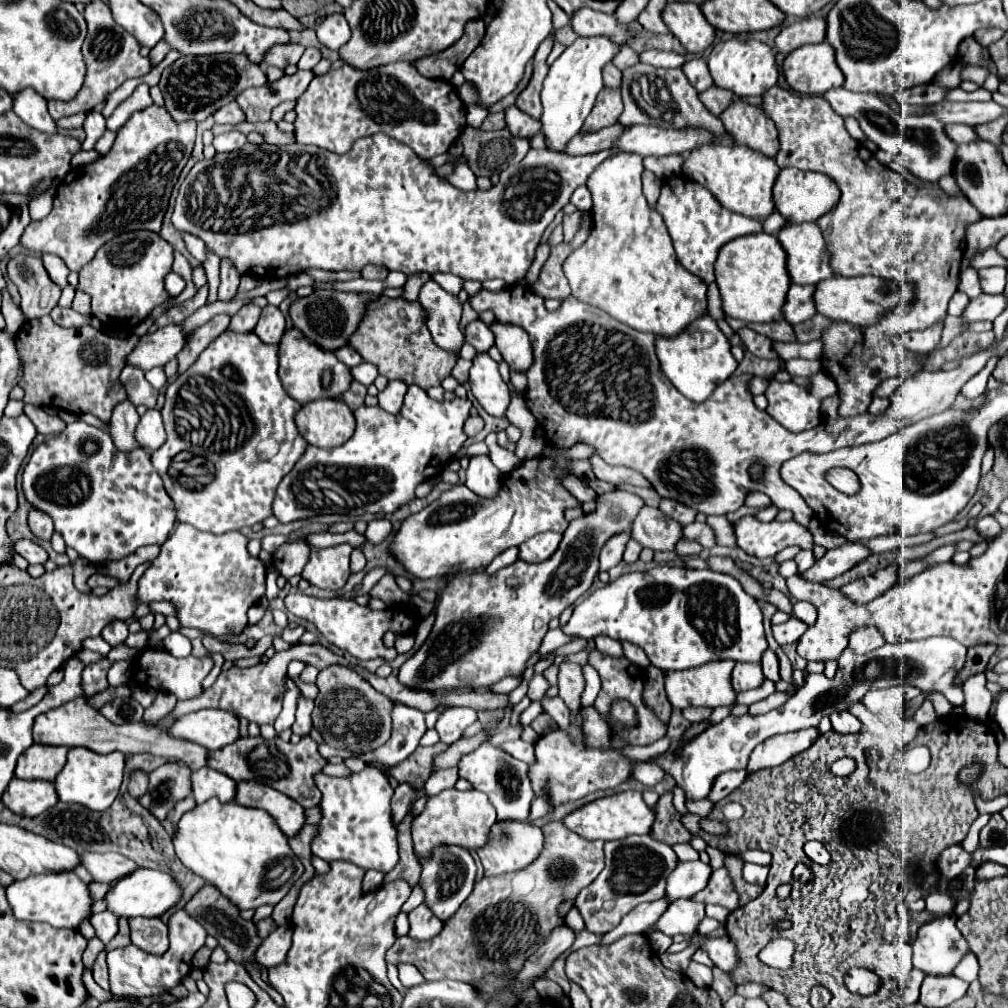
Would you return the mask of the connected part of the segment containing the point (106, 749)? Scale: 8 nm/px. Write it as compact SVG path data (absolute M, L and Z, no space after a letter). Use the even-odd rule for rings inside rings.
M83 697L67 701L65 705L59 705L57 709L39 715L33 725L33 739L35 739L35 743L43 743L43 745L85 747L99 755L121 751L123 755L149 753L149 755L159 755L159 757L167 757L167 759L181 759L193 771L199 767L205 767L205 761L207 761L205 747L191 743L191 741L183 741L179 737L173 737L169 733L169 727L161 729L161 727L157 727L153 723L145 723L145 721L129 723L129 725L113 725L111 721L101 717L101 713L97 709L93 709Z

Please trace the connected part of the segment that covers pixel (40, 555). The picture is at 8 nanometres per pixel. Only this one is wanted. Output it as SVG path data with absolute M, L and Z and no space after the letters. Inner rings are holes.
M19 539L19 541L15 541L15 551L21 555L21 557L25 557L31 565L35 565L35 563L45 563L47 559L49 559L49 555L45 553L45 549L43 547L39 547L35 541L31 541L31 539Z

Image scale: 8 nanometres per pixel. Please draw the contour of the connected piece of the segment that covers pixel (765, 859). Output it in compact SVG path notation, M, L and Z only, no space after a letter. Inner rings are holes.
M743 851L743 853L737 853L735 857L739 857L741 861L745 861L745 863L759 863L759 865L769 865L771 863L771 855L769 853L765 853L765 851Z

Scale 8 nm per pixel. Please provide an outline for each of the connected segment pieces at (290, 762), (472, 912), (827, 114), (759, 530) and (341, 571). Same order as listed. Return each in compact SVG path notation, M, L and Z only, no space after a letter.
M307 735L301 737L297 745L293 743L283 743L279 737L277 739L263 739L263 737L243 737L237 739L233 745L227 745L219 751L209 751L209 761L207 767L221 771L229 775L233 781L257 781L263 785L269 785L293 801L297 801L301 807L317 807L321 801L321 793L313 785L313 775L321 771L327 765L327 761L319 755L317 743Z
M561 821L547 823L543 837L547 837L545 849L533 865L477 881L461 909L445 923L433 941L417 943L407 935L399 937L387 951L387 963L411 963L427 981L455 979L473 987L479 987L485 975L521 971L533 949L537 949L553 929L565 923L565 915L559 915L559 905L563 901L575 901L577 893L587 887L605 865L603 841L587 841Z
M773 87L763 94L763 109L775 121L779 131L779 153L775 157L777 165L783 167L797 167L805 171L817 171L831 177L841 197L837 205L825 213L825 217L817 219L817 225L825 237L825 247L831 253L831 269L839 277L859 277L859 275L875 275L885 281L895 283L911 283L913 285L913 301L903 301L893 311L883 313L883 317L869 325L857 327L853 323L839 323L833 321L821 333L823 353L821 353L821 367L823 371L833 377L837 383L837 395L841 405L837 413L841 417L853 417L865 413L871 405L873 391L889 377L911 377L923 369L921 361L913 351L907 351L899 343L899 335L909 331L927 329L929 325L937 323L941 317L947 315L947 303L957 291L957 281L961 273L961 259L965 251L965 229L967 225L981 221L983 215L969 203L965 195L947 195L935 181L927 181L923 185L915 185L905 181L899 173L891 171L889 167L881 165L871 157L871 151L851 139L847 133L843 119L831 109L823 97L801 97L793 91L785 91L781 87Z
M747 515L747 517L741 517L737 523L735 523L735 535L737 535L737 547L741 547L747 555L753 555L753 557L773 557L777 555L779 551L783 551L785 547L801 547L801 549L813 549L813 535L799 523L795 521L771 521L771 523L761 523L757 521L755 517Z
M337 545L327 549L311 549L311 559L305 565L301 577L319 589L337 591L347 583L349 571L349 555L351 545Z

